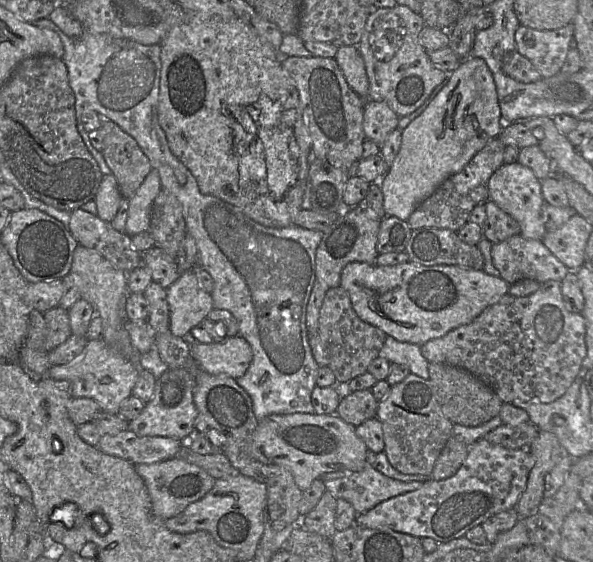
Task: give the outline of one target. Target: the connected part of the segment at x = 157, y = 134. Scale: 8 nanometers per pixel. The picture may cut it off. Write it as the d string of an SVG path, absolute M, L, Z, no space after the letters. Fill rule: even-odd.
M42 18L39 20L35 20L32 23L38 27L45 27L55 31L64 46L64 54L62 56L62 60L67 66L68 71L68 78L69 84L74 92L76 102L75 102L75 110L76 110L76 118L77 118L77 128L78 132L80 133L87 149L97 161L100 170L103 175L113 174L109 166L107 165L105 159L103 158L101 152L96 150L89 139L88 132L85 130L83 123L82 123L82 113L84 108L91 108L92 110L96 111L102 118L109 119L115 122L118 126L120 126L126 133L131 135L144 154L148 157L149 162L153 170L157 170L160 176L162 188L169 191L173 194L179 203L181 204L184 220L186 222L187 233L191 235L196 243L198 249L198 266L201 269L205 270L210 274L214 281L213 291L211 292L211 297L213 300L213 306L215 309L227 310L229 311L236 319L238 328L239 328L239 335L242 336L251 346L253 359L252 362L247 370L247 372L236 379L238 385L243 388L247 394L250 396L253 405L253 412L258 421L264 419L265 417L271 414L294 414L294 413L307 413L313 414L315 413L314 407L311 403L311 394L313 389L316 386L316 378L318 375L319 366L316 363L310 345L309 345L309 333L307 331L306 326L306 312L307 312L307 304L309 301L309 297L311 291L313 289L313 285L316 281L316 271L315 271L315 256L316 250L318 245L323 237L323 232L318 230L308 230L298 226L287 226L287 227L266 227L263 226L250 218L246 217L239 209L234 207L233 205L211 195L202 194L199 190L197 181L190 170L175 156L170 150L168 145L168 141L166 138L166 134L162 127L159 125L158 122L158 101L159 101L159 92L160 92L160 73L161 73L161 46L160 44L153 44L153 45L142 45L130 39L125 38L115 38L109 34L99 34L99 33L91 33L84 31L83 35L78 39L73 39L67 36L52 20L49 18Z

